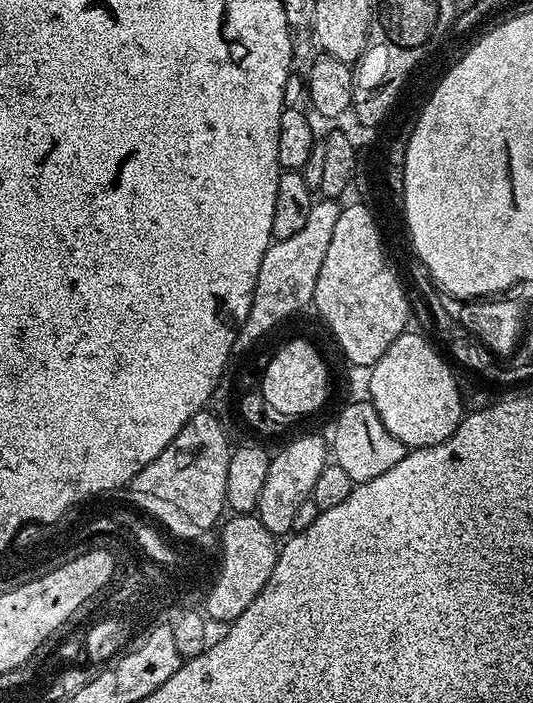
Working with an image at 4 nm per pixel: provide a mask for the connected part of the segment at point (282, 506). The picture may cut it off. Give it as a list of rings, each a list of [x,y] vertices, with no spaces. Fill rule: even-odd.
[[[300,436],[292,440],[280,453],[273,455],[266,470],[266,483],[262,485],[262,494],[258,494],[258,506],[255,516],[277,538],[284,538],[293,531],[294,514],[298,506],[306,502],[314,490],[314,482],[318,482],[318,474],[322,474],[325,464],[330,460],[330,448],[320,436]]]

